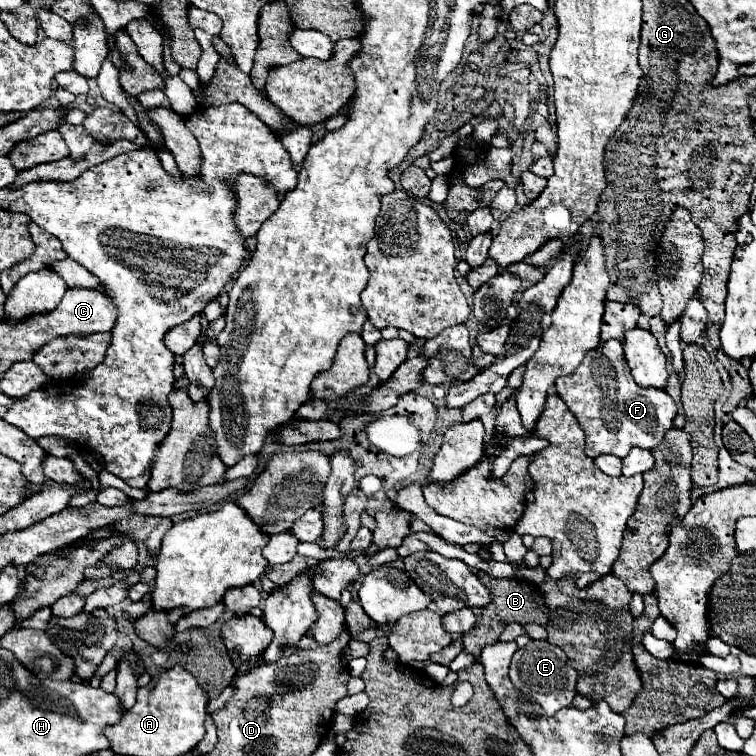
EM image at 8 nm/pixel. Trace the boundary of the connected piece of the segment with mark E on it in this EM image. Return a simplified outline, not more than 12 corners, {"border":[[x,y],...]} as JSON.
{"border":[[531,641],[511,681],[553,717],[571,707],[577,671],[559,647]]}

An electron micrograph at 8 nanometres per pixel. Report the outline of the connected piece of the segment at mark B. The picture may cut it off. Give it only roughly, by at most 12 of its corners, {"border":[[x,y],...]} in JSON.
{"border":[[477,577],[491,591],[461,639],[479,659],[509,623],[545,625],[547,605],[523,579]]}

